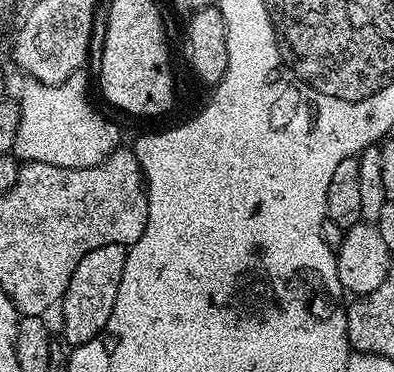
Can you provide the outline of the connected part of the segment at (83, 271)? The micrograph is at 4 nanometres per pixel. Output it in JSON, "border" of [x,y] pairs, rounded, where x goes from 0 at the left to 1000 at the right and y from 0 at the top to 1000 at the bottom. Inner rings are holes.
{"border":[[[289,656],[256,661],[195,710],[185,726],[185,747],[175,747],[175,769],[155,809],[160,828],[160,903],[173,927],[198,930],[226,919],[277,866],[277,844],[287,844],[287,812],[297,812],[297,769],[307,769],[307,747],[322,702],[325,659]]]}

